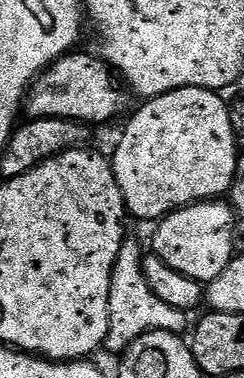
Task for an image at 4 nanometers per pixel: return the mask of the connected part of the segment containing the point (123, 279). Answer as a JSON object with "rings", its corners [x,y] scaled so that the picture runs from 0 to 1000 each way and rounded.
{"rings":[[[504,632],[492,672],[475,683],[459,735],[451,738],[443,884],[434,886],[426,921],[430,929],[471,931],[471,937],[512,931],[529,910],[598,878],[746,884],[766,876],[766,828],[656,799],[656,788],[639,788],[639,778],[623,778],[623,757],[607,757],[607,735],[590,735],[582,722],[590,659],[557,638],[533,632]]]}

